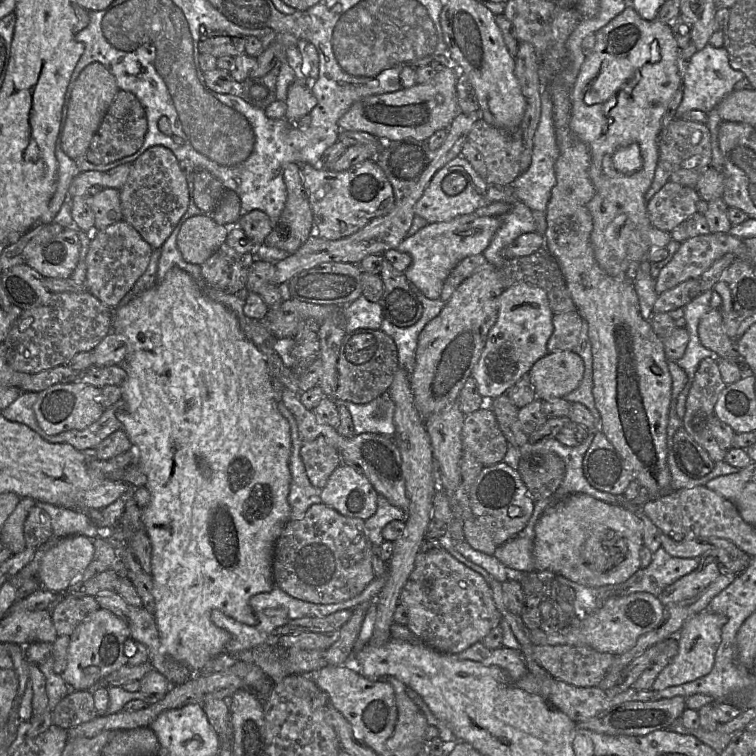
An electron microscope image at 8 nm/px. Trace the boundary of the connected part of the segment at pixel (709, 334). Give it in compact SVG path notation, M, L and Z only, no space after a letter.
M712 308L701 318L698 325L698 336L701 344L713 351L718 358L737 361L740 365L736 342L729 338L723 329L720 309Z

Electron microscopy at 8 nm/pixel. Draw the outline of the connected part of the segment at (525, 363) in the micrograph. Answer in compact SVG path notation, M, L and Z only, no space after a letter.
M519 283L503 291L497 320L488 333L485 347L471 373L484 403L505 394L548 353L547 343L554 329L553 315L547 293L539 286Z

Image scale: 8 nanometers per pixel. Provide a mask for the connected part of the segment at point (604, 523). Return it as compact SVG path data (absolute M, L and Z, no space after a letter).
M572 493L544 511L534 532L535 571L542 575L560 575L584 586L601 587L623 583L641 567L640 552L644 544L640 513L632 512L620 504L608 503L585 493Z

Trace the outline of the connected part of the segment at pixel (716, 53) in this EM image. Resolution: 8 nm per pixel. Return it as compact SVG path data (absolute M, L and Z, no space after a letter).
M708 43L702 50L697 51L686 65L683 65L683 98L676 110L675 118L681 118L683 114L692 110L710 112L744 77L743 72L730 66L729 55L724 47L715 48Z

